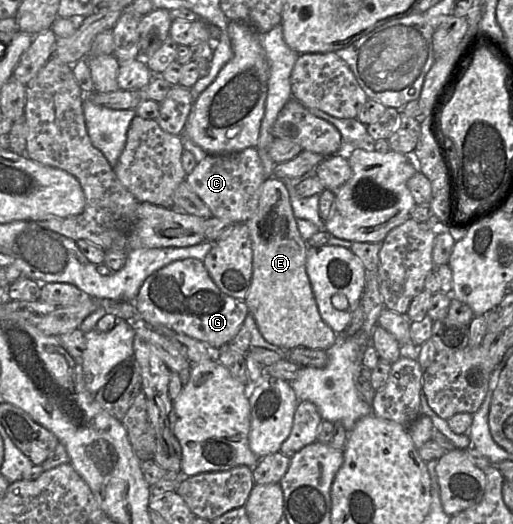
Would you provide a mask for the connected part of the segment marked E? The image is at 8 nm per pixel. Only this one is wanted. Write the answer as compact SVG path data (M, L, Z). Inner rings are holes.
M267 178L254 215L245 222L253 250L252 278L245 298L258 330L270 344L290 350L296 347L327 350L337 334L322 320L306 272L307 244L301 237L284 181Z

